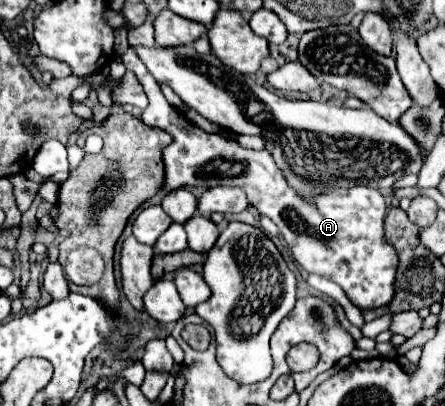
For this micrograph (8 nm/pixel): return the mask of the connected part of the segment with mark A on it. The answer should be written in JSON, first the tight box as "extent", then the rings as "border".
{"extent":[123,50,399,310],"border":[[[127,50],[123,64],[131,70],[147,95],[148,106],[143,110],[141,120],[149,126],[163,128],[173,136],[173,142],[165,148],[165,186],[163,190],[177,190],[181,186],[193,188],[213,188],[213,186],[237,186],[245,190],[249,204],[263,216],[271,218],[285,242],[291,246],[293,258],[309,274],[325,276],[337,282],[347,298],[359,310],[373,310],[387,306],[395,296],[395,276],[399,266],[397,250],[385,240],[385,198],[379,190],[369,186],[353,188],[333,188],[331,192],[315,196],[311,204],[295,188],[289,186],[281,168],[277,168],[271,152],[251,150],[241,144],[239,158],[235,160],[235,142],[223,138],[221,134],[209,134],[193,126],[183,112],[169,106],[159,84],[153,80],[145,64],[135,56],[133,50]]]}

